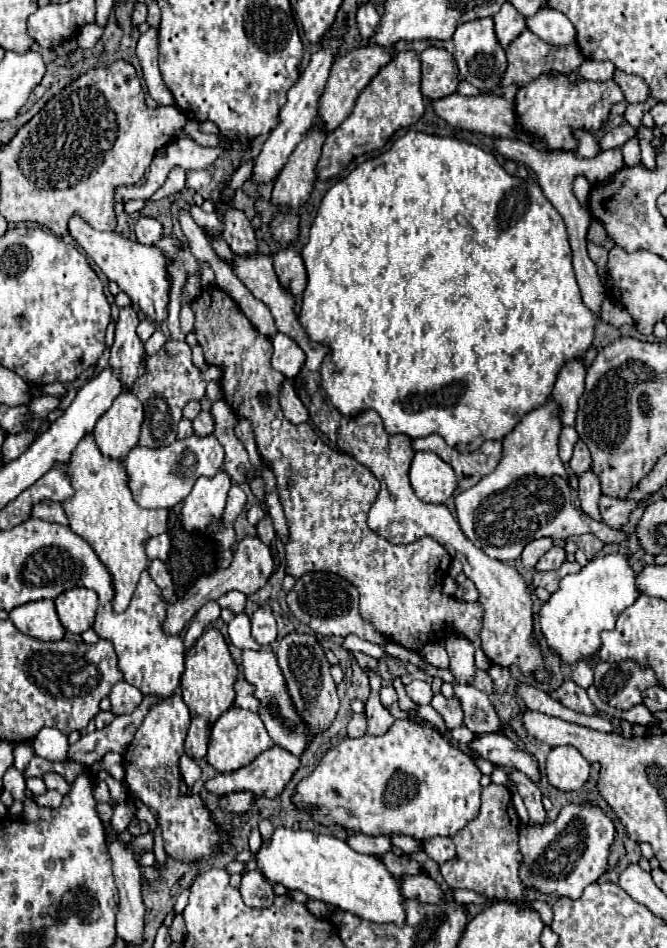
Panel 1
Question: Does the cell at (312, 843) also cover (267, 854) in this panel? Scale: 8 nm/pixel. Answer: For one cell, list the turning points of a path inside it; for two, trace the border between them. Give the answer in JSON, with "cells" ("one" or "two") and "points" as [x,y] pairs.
{"cells":"one","points":[[289,845]]}

